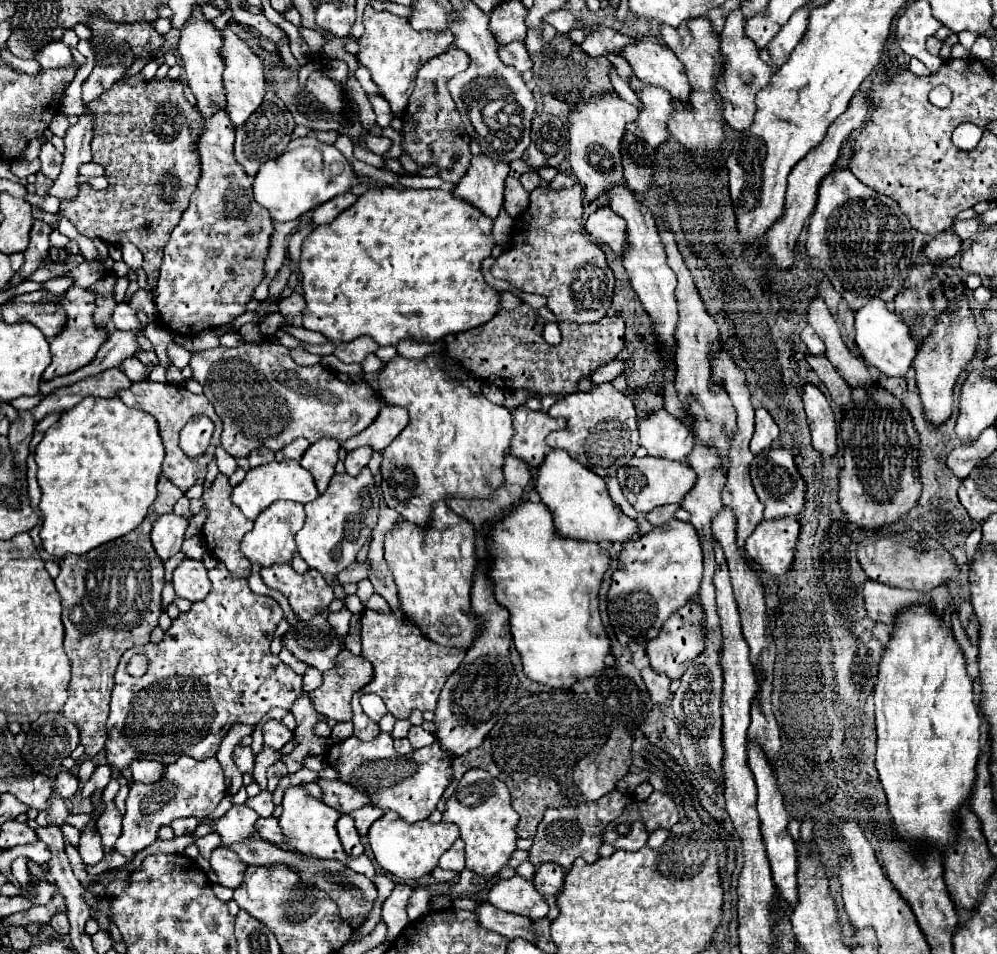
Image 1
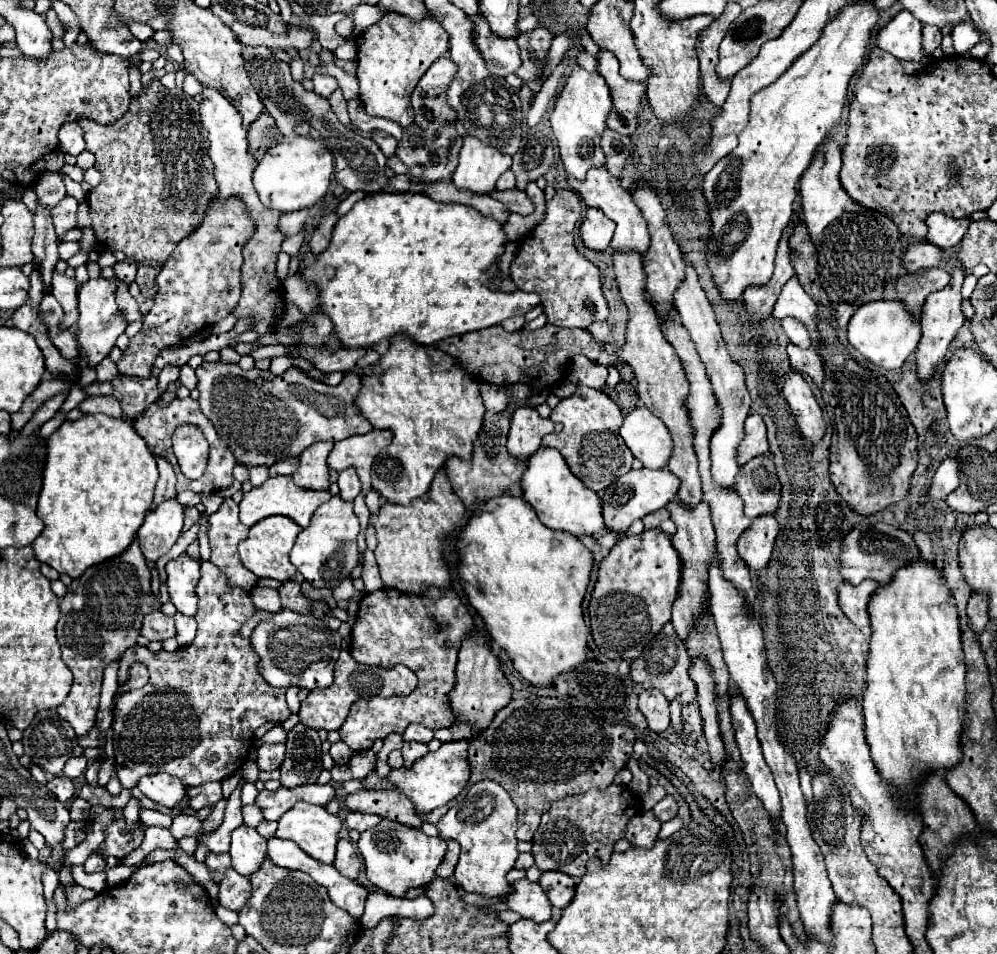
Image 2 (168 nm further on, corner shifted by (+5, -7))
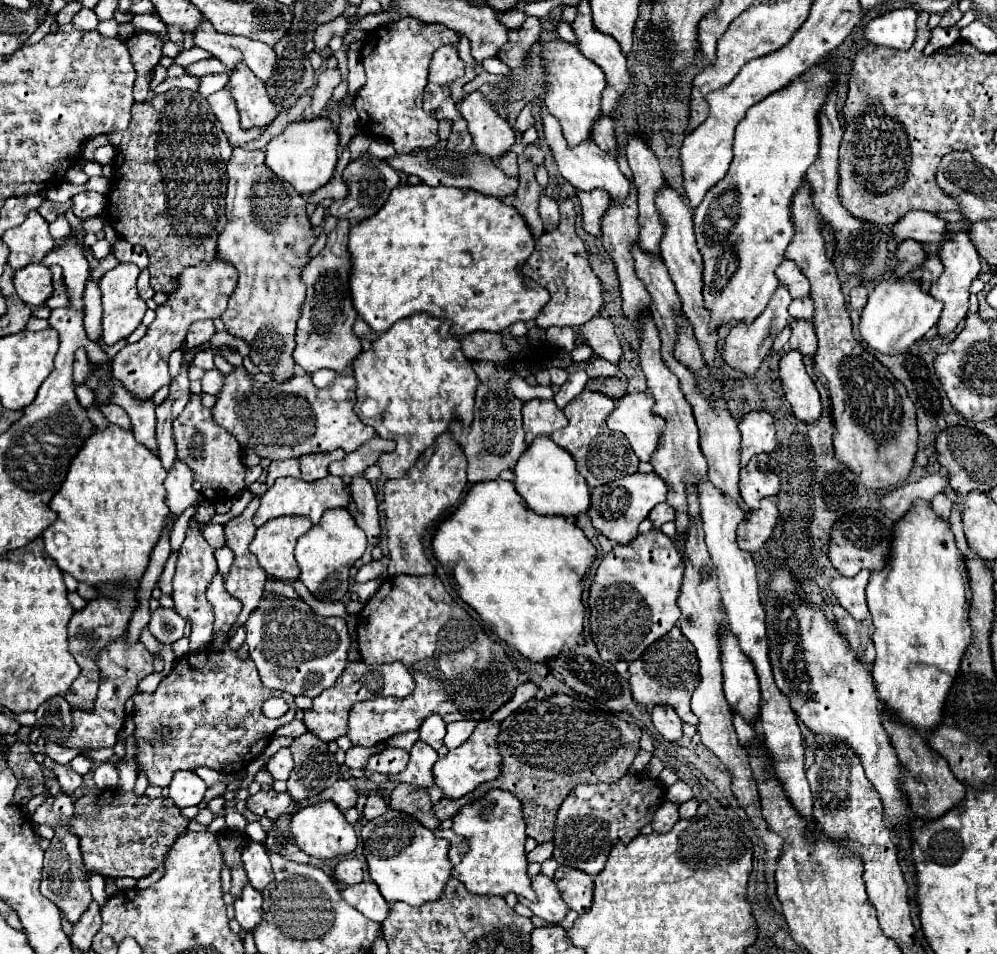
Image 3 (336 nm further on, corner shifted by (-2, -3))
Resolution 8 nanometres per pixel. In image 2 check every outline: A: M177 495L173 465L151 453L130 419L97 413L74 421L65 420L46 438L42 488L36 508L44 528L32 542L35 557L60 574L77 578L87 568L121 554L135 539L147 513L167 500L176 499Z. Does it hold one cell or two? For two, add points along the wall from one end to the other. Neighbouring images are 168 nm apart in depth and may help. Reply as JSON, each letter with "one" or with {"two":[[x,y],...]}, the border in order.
{"A":{"two":[[156,457],[155,463],[158,470],[158,479],[153,490],[151,509]]}}

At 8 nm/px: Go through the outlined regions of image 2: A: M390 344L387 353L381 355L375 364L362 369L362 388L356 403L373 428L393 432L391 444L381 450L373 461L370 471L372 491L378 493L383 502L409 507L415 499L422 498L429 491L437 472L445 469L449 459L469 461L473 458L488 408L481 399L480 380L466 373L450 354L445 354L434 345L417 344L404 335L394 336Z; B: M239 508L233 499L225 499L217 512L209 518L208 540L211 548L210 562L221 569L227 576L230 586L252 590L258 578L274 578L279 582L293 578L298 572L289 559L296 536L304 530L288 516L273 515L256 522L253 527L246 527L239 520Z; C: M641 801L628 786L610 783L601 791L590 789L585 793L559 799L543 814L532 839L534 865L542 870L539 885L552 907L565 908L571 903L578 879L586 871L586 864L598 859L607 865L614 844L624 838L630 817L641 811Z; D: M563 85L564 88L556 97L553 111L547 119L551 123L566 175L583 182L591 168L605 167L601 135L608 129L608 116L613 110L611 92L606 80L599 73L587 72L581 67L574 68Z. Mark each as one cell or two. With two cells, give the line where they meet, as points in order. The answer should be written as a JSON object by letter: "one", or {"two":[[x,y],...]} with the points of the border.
{"A":"one","B":{"two":[[250,527],[247,534],[237,545],[237,552],[240,562],[258,577]]},"C":{"two":[[542,872],[545,870],[562,871],[577,879]]},"D":"one"}

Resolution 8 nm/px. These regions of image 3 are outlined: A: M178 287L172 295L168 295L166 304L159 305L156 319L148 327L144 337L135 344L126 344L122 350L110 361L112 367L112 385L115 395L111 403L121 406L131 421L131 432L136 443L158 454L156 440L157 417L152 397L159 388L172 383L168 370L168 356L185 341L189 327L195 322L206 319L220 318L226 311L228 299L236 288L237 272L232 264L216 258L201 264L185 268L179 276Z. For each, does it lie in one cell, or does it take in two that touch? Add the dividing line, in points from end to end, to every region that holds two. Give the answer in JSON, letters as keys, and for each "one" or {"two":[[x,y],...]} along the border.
{"A":{"two":[[114,377],[134,398],[141,402],[150,400]]}}

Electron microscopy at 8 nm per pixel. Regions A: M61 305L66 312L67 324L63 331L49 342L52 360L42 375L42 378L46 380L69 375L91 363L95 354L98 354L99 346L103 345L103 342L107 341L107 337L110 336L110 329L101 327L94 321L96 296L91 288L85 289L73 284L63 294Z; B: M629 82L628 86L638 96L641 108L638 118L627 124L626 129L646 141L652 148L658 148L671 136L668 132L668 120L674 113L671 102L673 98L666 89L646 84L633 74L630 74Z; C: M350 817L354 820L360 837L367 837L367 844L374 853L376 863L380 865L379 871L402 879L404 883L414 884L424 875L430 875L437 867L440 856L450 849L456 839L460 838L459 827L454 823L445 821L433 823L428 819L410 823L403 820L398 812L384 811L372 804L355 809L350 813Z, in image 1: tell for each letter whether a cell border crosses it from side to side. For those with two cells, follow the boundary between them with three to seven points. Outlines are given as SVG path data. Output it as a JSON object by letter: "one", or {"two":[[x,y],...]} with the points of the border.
{"A":"one","B":"one","C":{"two":[[386,811],[369,827],[366,833],[367,836]]}}

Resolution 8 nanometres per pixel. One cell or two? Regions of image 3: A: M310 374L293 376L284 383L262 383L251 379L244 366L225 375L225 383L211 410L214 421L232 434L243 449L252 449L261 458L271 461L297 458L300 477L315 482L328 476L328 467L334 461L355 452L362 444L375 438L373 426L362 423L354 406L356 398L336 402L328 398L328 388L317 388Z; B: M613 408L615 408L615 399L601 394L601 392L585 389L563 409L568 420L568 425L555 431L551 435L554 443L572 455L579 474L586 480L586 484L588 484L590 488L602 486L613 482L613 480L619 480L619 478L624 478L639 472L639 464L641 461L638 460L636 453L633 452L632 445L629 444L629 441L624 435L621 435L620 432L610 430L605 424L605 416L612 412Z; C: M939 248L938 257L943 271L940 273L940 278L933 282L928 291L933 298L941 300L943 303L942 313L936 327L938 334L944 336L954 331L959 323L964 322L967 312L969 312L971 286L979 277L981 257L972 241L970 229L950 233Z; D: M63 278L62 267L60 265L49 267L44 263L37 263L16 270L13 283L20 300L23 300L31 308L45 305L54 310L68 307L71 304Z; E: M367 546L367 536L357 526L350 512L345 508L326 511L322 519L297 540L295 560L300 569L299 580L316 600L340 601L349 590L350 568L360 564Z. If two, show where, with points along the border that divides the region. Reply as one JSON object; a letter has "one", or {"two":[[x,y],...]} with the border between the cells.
{"A":{"two":[[346,452],[337,448],[326,452],[305,453],[298,458]]},"B":"one","C":"one","D":{"two":[[50,267],[53,289],[45,304]]},"E":"one"}

